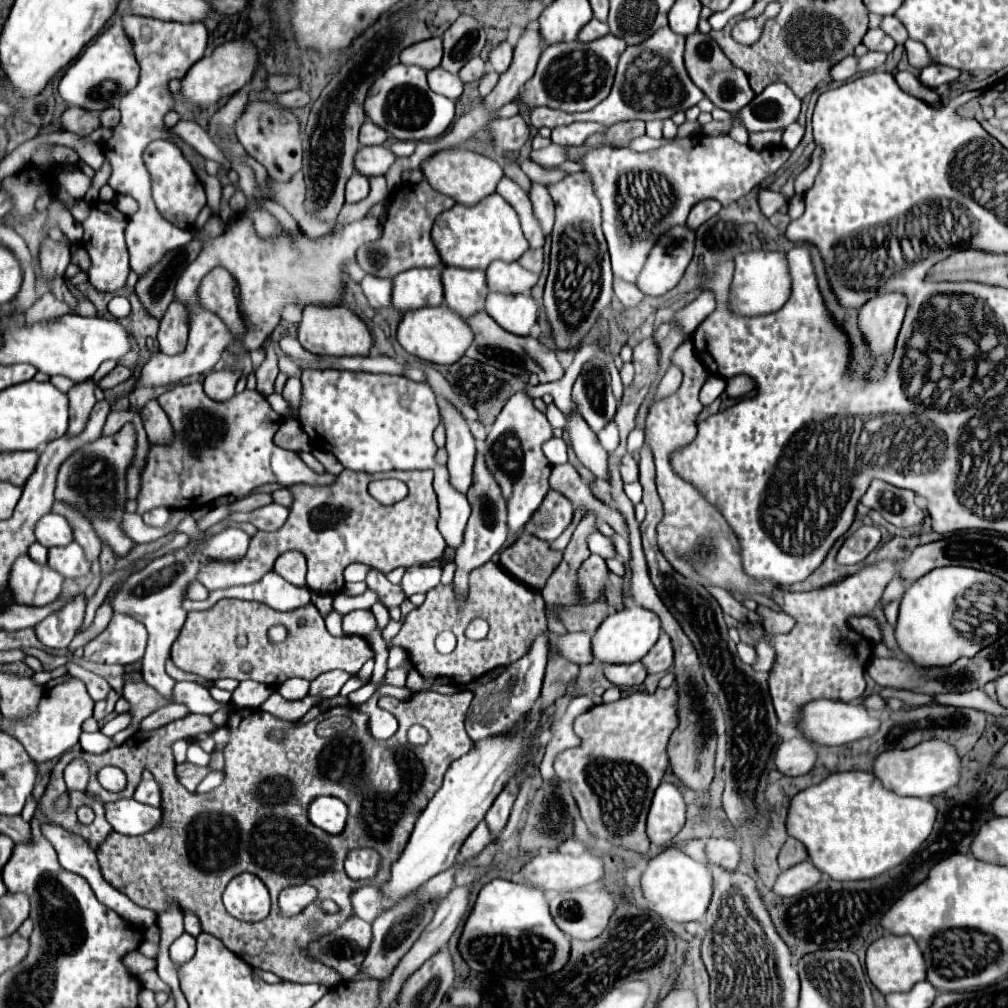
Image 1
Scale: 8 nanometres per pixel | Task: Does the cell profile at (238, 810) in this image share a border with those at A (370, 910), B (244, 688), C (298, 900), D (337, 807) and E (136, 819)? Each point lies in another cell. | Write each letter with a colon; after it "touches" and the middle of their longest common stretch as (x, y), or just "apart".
A: touches (357, 890)
B: touches (248, 707)
C: touches (302, 907)
D: touches (322, 828)
E: touches (125, 834)

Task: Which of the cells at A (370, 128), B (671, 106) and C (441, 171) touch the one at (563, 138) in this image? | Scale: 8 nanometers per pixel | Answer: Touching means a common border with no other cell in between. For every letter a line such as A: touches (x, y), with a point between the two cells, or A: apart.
A: apart
B: touches (582, 121)
C: apart

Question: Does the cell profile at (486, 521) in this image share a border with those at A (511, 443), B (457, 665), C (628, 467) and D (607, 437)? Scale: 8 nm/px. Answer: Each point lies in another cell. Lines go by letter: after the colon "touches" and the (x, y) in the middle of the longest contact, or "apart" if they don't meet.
A: touches (499, 489)
B: touches (469, 582)
C: apart
D: apart

